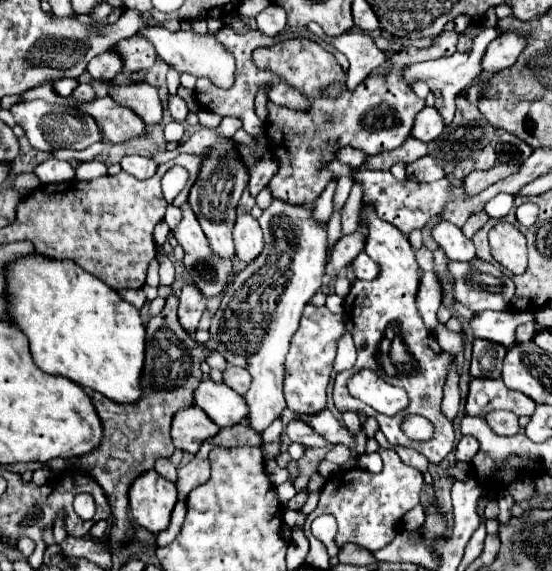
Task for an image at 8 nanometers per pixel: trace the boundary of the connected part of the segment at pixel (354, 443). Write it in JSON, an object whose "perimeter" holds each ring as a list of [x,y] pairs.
{"perimeter":[[[324,409],[324,411],[320,411],[320,413],[314,413],[314,417],[312,415],[298,415],[298,419],[300,421],[304,421],[304,423],[308,423],[318,435],[322,435],[328,443],[332,443],[332,445],[336,445],[336,443],[342,443],[342,445],[346,445],[346,447],[352,447],[352,449],[356,449],[360,455],[364,453],[364,445],[366,445],[366,435],[360,431],[360,435],[358,437],[354,437],[354,435],[350,435],[350,431],[348,429],[344,429],[340,423],[338,423],[338,419],[330,413],[330,409]]]}

